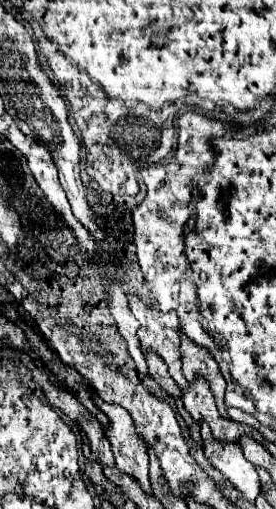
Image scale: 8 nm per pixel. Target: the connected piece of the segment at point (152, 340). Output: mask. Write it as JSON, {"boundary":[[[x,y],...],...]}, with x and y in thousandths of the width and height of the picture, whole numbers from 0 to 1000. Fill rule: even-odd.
{"boundary":[[[467,583],[467,599],[482,619],[504,631],[504,666],[511,666],[511,686],[569,694],[612,721],[620,741],[641,749],[649,764],[678,764],[670,737],[656,729],[656,694],[649,694],[649,623],[641,615],[576,615],[562,603],[540,603],[511,595],[511,587]]]}

